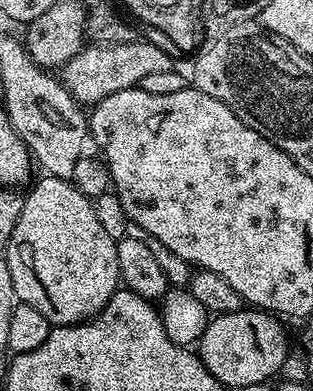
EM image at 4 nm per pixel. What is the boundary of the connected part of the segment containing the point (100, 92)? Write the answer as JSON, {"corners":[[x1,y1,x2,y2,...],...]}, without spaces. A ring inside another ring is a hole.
{"corners":[[138,41,127,45,82,46,81,51,63,68,63,82,74,99,82,105,92,105,111,97,111,93,138,86,150,73,167,73,174,70,173,59,157,43]]}

